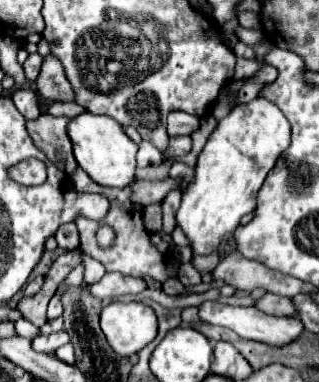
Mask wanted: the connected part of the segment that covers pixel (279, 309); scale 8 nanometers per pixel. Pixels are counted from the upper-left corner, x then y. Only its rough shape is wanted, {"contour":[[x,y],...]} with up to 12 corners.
{"contour":[[265,294],[255,304],[271,316],[297,316],[291,298]]}

